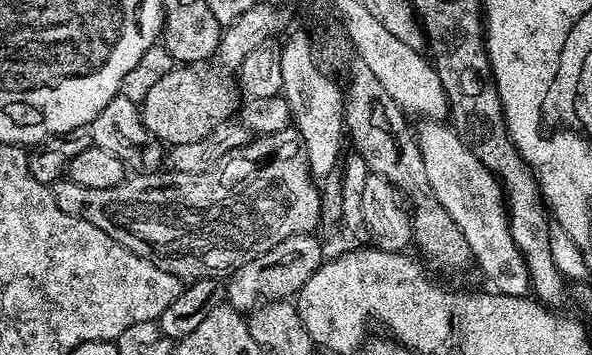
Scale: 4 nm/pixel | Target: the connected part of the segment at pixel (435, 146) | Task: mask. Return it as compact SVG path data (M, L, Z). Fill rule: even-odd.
M438 121L423 122L423 127L418 131L416 144L422 155L421 174L426 177L426 183L430 186L429 194L448 213L460 233L467 242L473 262L478 262L480 270L486 274L486 279L491 283L493 290L500 295L526 295L526 283L528 284L528 272L525 263L522 262L522 254L515 249L514 239L510 235L508 211L504 206L504 188L498 176L479 162L468 148L462 144L454 128L443 125Z

